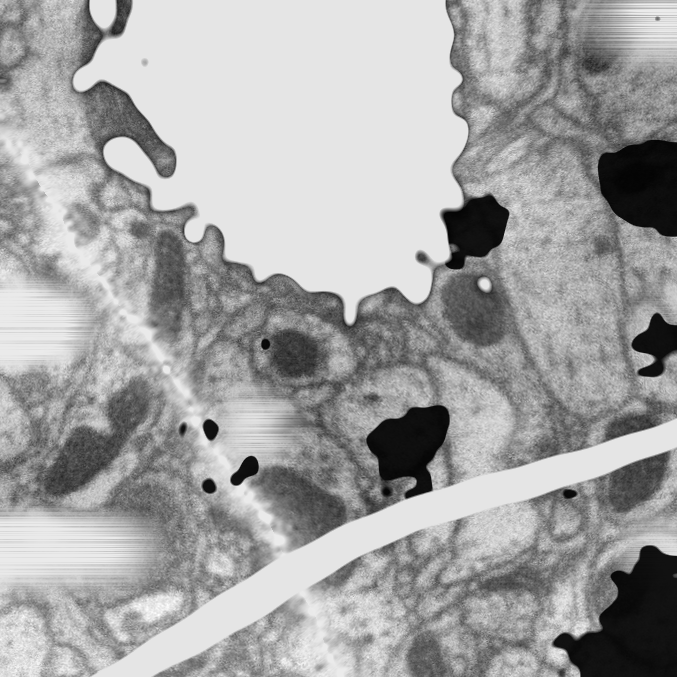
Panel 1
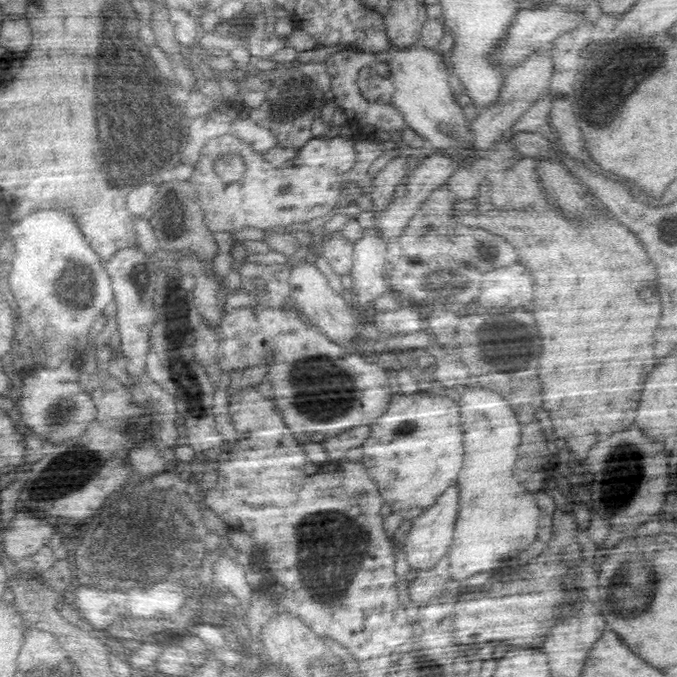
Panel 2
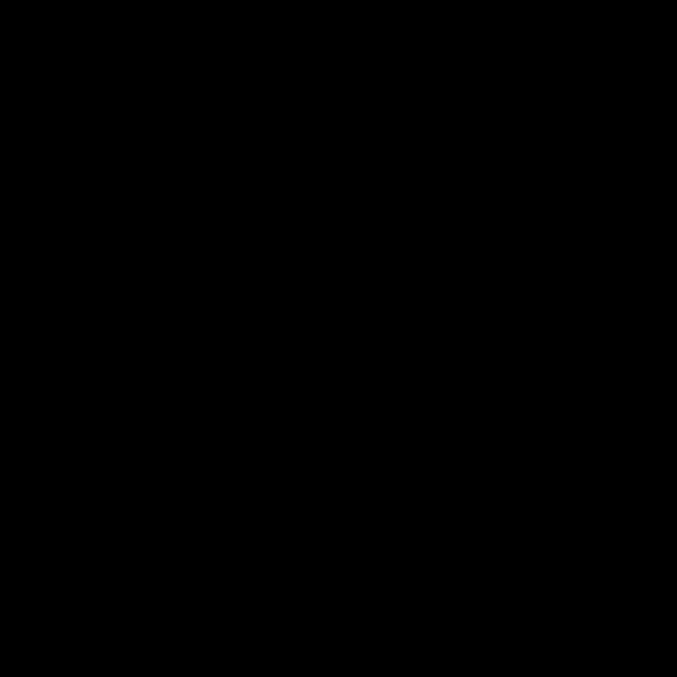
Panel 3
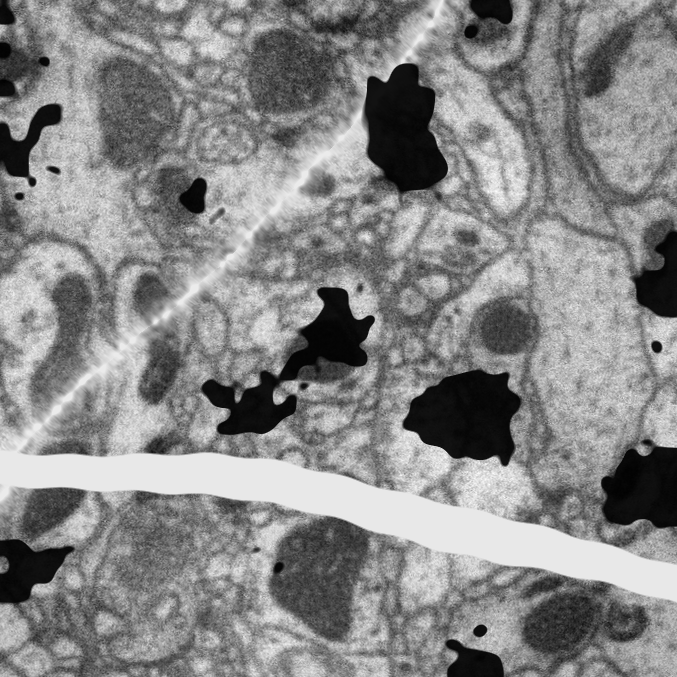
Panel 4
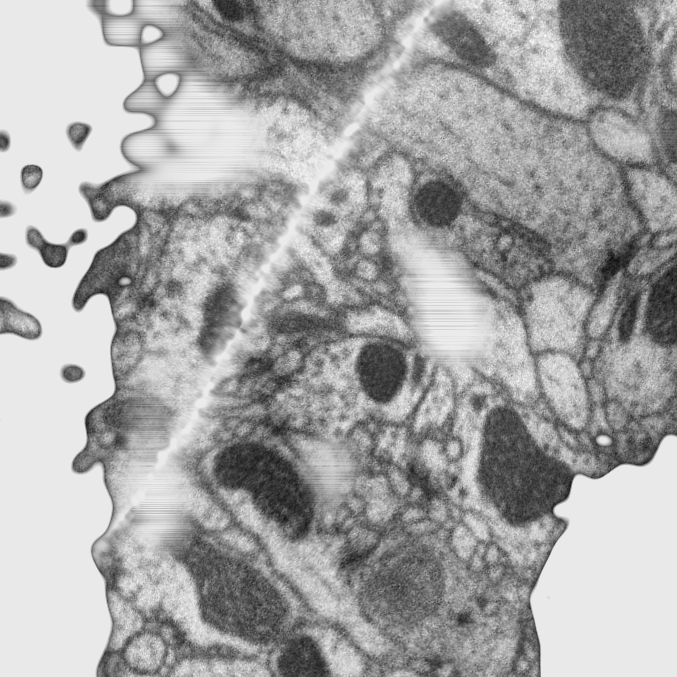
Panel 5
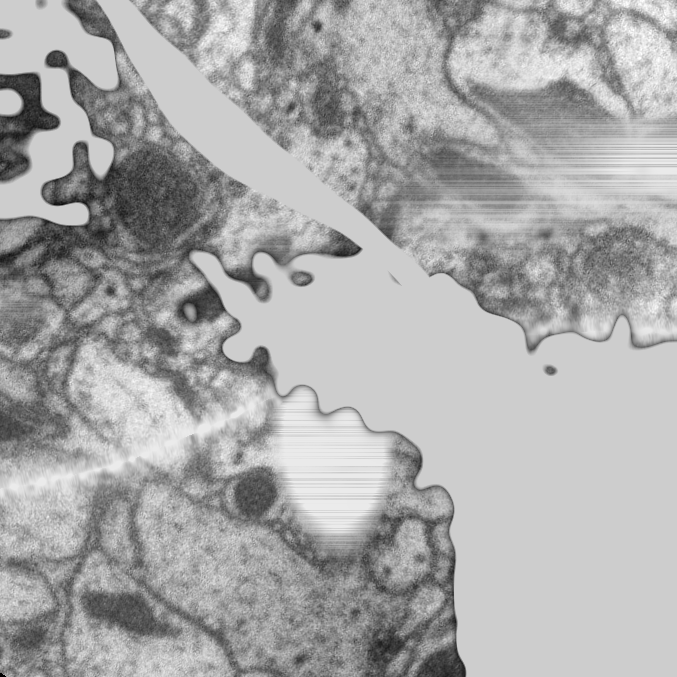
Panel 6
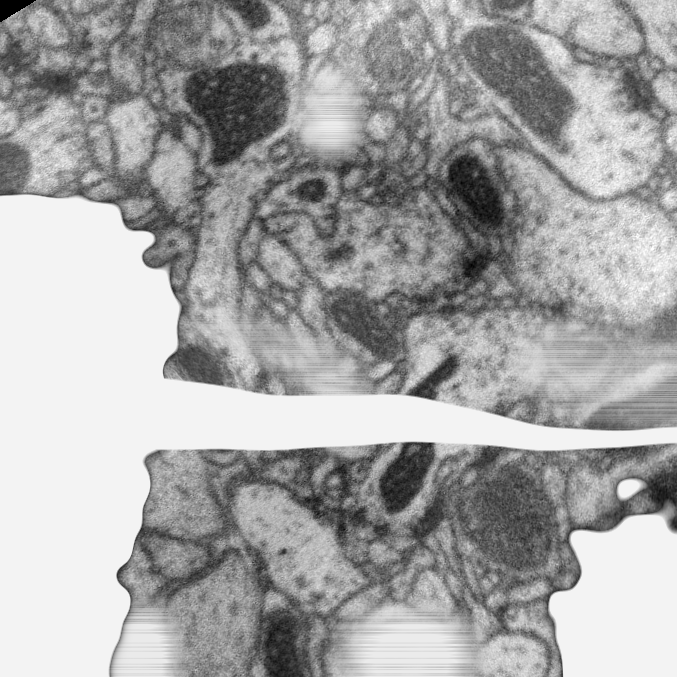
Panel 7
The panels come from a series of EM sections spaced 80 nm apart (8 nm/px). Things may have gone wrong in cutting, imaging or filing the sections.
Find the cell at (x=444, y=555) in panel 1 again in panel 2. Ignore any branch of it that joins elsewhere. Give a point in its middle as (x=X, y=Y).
(x=429, y=582)

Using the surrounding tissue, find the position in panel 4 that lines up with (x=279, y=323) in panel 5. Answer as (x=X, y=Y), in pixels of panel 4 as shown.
(x=317, y=240)

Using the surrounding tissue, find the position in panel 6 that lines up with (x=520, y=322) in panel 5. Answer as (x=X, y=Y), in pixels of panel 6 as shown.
(x=383, y=520)

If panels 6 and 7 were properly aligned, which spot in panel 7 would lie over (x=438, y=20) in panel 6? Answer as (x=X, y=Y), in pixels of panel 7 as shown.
(x=651, y=210)

